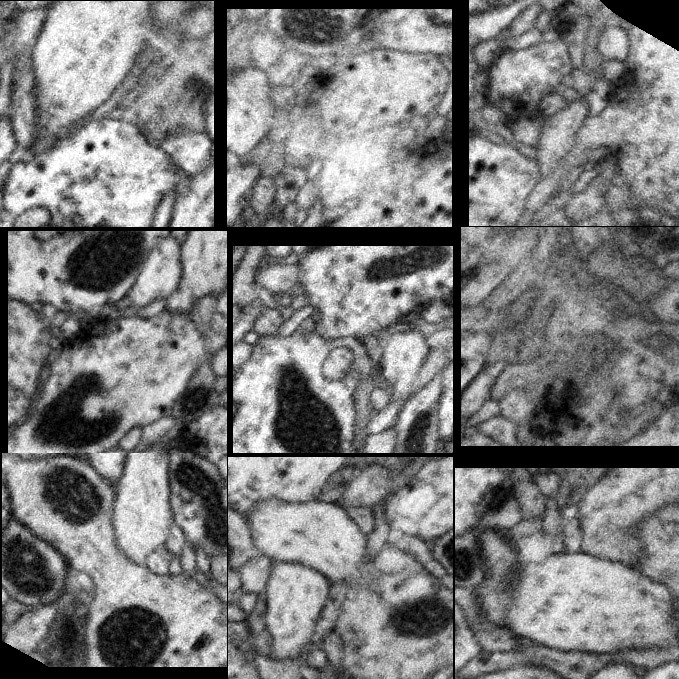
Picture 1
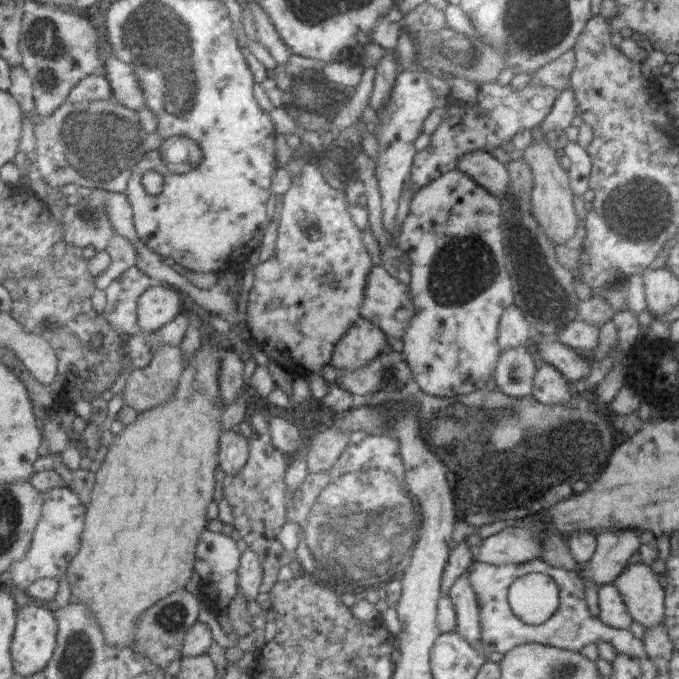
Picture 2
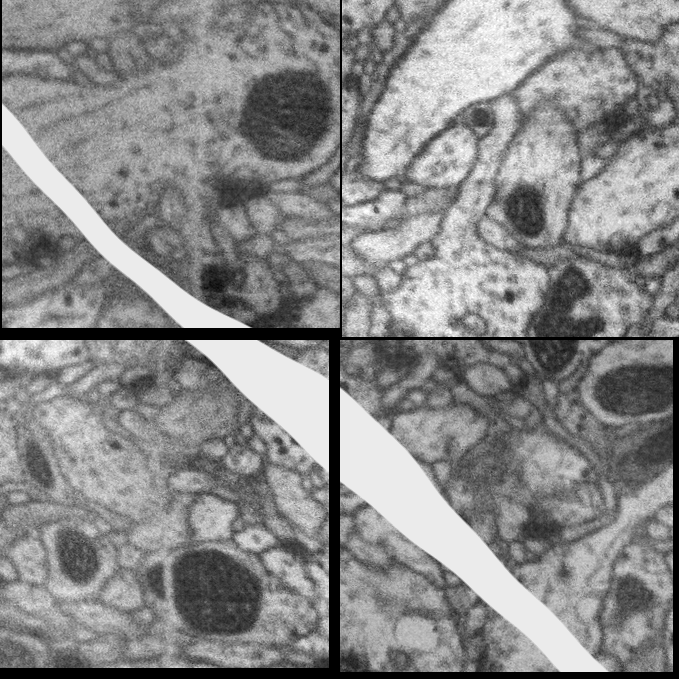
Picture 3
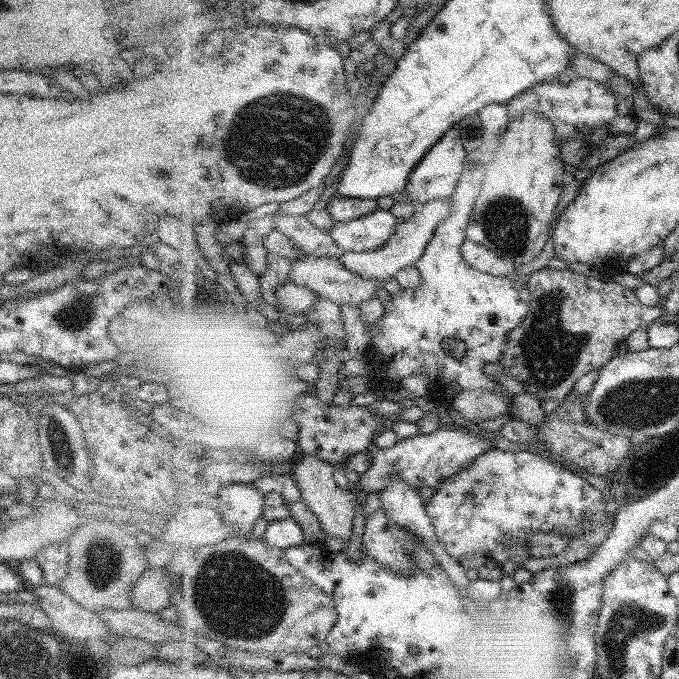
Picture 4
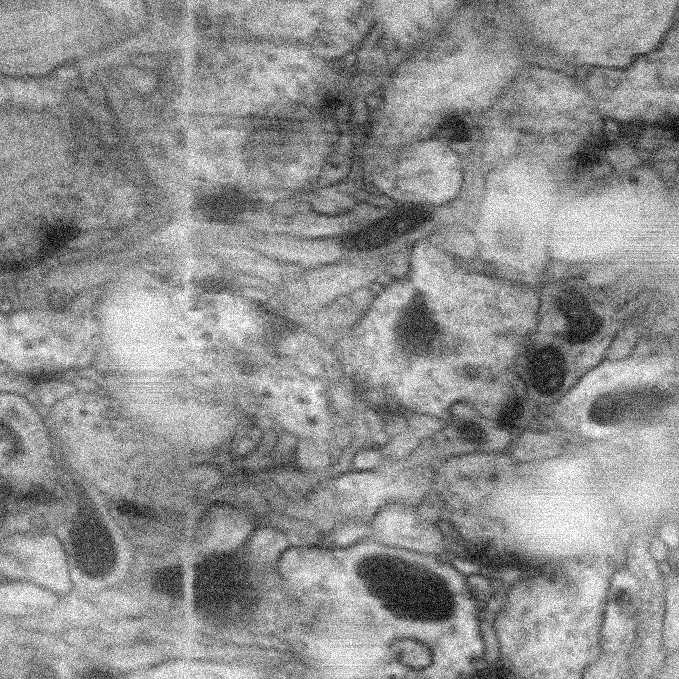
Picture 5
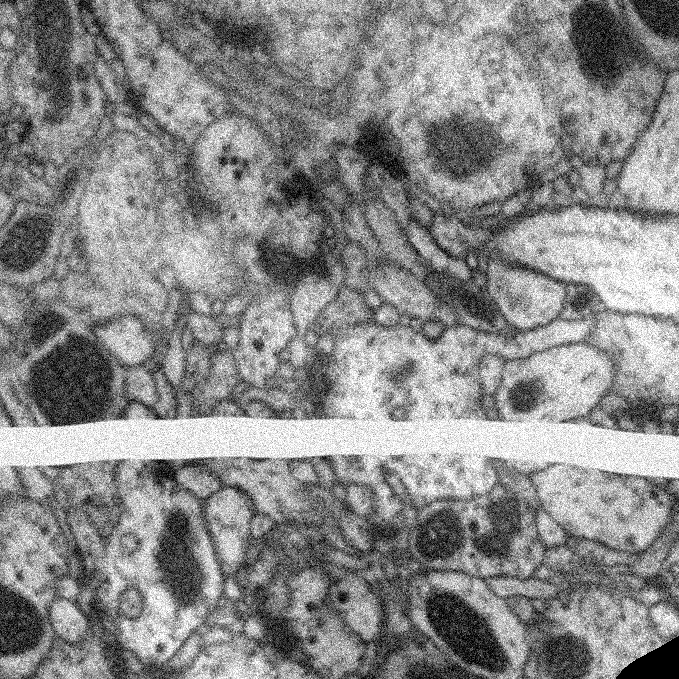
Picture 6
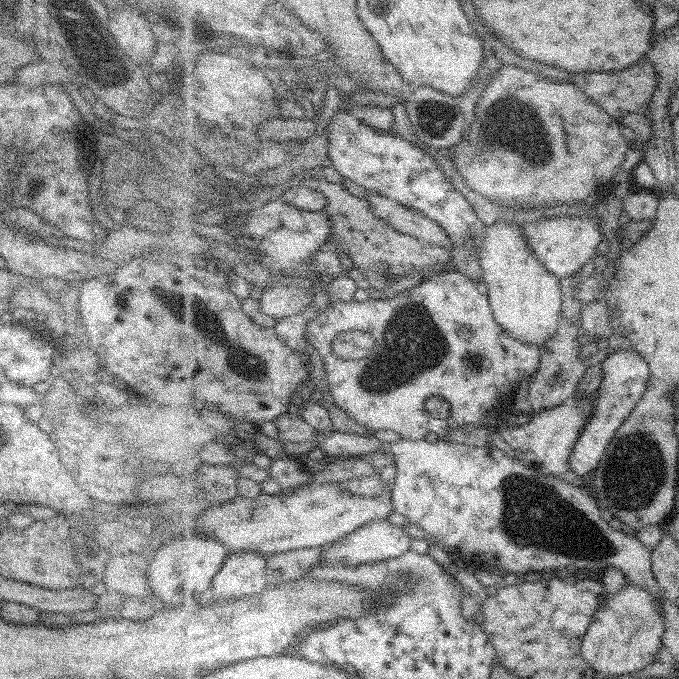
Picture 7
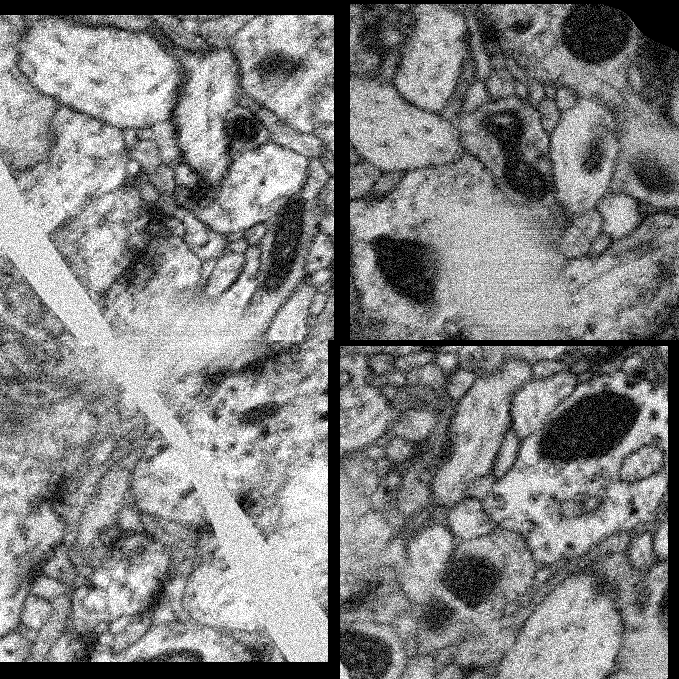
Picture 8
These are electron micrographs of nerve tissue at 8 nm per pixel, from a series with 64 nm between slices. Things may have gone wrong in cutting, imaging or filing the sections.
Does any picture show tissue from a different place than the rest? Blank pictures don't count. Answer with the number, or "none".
2

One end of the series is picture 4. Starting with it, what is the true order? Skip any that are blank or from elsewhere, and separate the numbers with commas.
4, 3, 6, 5, 8, 1, 7

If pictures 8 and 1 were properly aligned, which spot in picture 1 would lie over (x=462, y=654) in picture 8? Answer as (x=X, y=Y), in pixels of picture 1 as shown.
(x=196, y=23)

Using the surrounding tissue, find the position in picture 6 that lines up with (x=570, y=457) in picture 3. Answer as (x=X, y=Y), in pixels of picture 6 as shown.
(x=366, y=614)

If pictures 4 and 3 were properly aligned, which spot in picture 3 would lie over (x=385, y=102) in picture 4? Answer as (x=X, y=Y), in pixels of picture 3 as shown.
(x=394, y=92)

